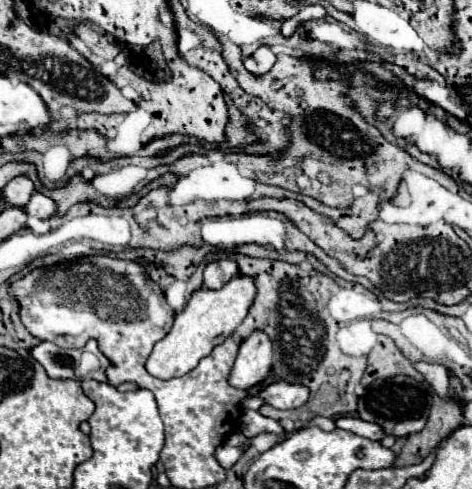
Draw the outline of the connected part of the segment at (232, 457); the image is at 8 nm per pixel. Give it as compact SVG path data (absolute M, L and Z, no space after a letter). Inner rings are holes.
M223 443L221 447L217 447L217 461L221 463L221 467L231 469L231 467L239 461L239 457L243 455L243 451L245 451L247 447L249 447L249 443L241 445L241 447L231 447L231 445Z

